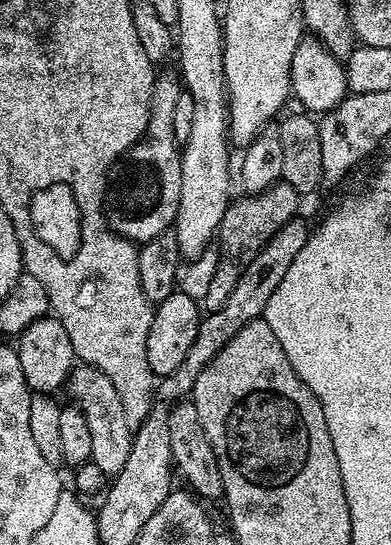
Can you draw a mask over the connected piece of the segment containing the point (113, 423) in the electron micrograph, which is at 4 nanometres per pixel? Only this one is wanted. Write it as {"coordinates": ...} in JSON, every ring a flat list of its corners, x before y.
{"coordinates":[[81,363,73,368,68,376,66,392,73,396,75,407,86,414,86,426,90,426,91,463,98,466,109,478,116,475,126,466,126,458,130,458,130,446,134,429,126,422,126,414,122,410,122,401,118,399,118,390,114,390,114,382,102,374,102,370,93,368,91,364]]}

